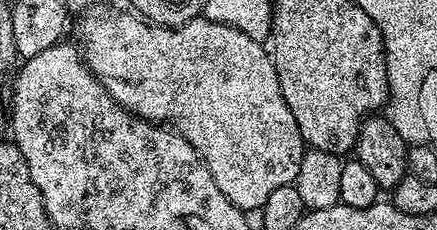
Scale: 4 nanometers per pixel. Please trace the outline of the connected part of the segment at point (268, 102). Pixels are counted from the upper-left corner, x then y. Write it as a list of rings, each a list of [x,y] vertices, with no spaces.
[[[204,16],[192,18],[190,22],[185,22],[176,28],[154,24],[147,20],[142,24],[138,22],[133,25],[133,80],[107,76],[107,74],[99,72],[97,68],[91,68],[93,66],[91,60],[85,61],[84,64],[93,73],[94,78],[99,80],[100,89],[104,93],[110,94],[130,114],[144,118],[146,122],[164,124],[176,133],[183,135],[201,155],[201,159],[207,164],[207,168],[211,172],[211,176],[215,176],[215,185],[219,187],[219,192],[223,192],[223,196],[227,196],[227,200],[231,200],[231,204],[235,204],[246,212],[252,212],[252,210],[257,212],[267,204],[267,196],[271,196],[271,192],[276,192],[279,188],[296,183],[301,161],[305,159],[307,149],[307,143],[299,132],[299,124],[295,120],[295,116],[291,116],[291,108],[287,108],[287,100],[281,91],[279,76],[270,51],[266,47],[264,50],[261,46],[264,45],[258,39],[247,36],[237,26],[231,26],[228,22],[213,22]]]

